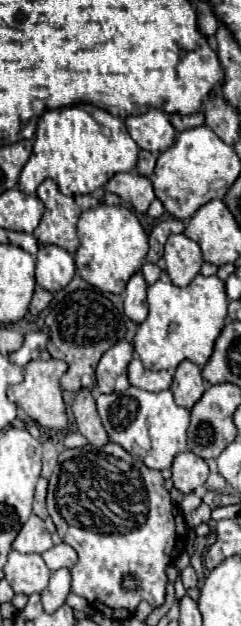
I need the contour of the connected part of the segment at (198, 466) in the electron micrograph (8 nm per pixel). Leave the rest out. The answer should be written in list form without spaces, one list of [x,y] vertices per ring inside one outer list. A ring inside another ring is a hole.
[[[181,452],[179,456],[175,456],[173,460],[173,484],[177,490],[181,490],[183,494],[195,492],[199,486],[205,484],[207,476],[209,476],[209,466],[203,458],[195,456],[193,452]]]

